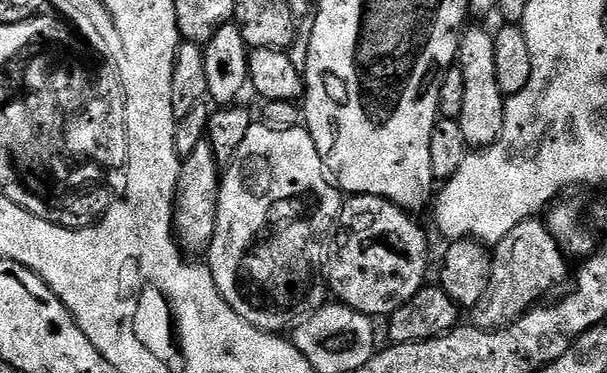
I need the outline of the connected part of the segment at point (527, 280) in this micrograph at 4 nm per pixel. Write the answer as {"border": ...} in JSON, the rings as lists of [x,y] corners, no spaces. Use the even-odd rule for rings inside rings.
{"border":[[[528,219],[517,223],[517,227],[513,227],[513,231],[494,246],[491,274],[473,310],[474,324],[480,329],[501,329],[510,325],[522,313],[540,304],[555,281],[563,281],[566,277],[568,280],[567,264],[568,258],[542,220]]]}

